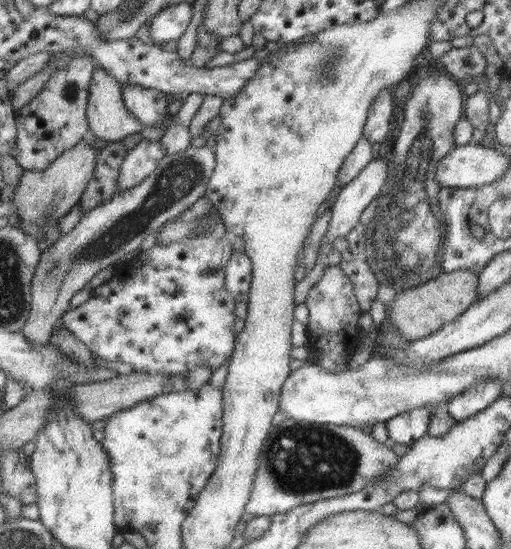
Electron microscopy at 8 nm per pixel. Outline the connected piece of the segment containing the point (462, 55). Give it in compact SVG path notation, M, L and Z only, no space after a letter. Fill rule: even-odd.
M473 45L469 47L451 47L438 60L445 67L446 72L448 71L454 79L460 81L480 76L489 64L482 56L482 52Z

